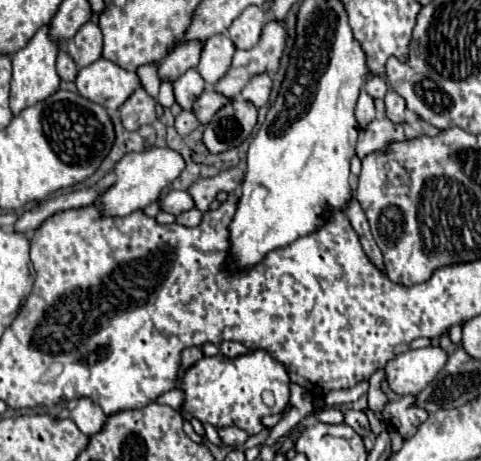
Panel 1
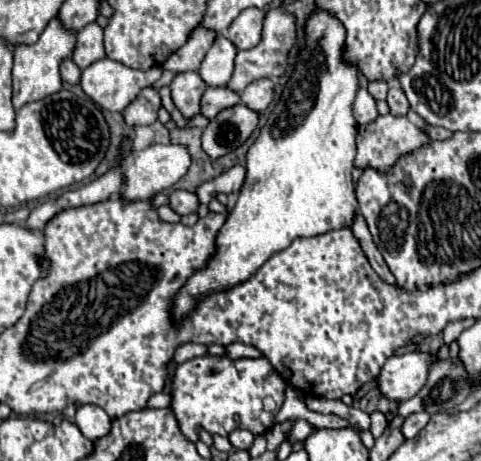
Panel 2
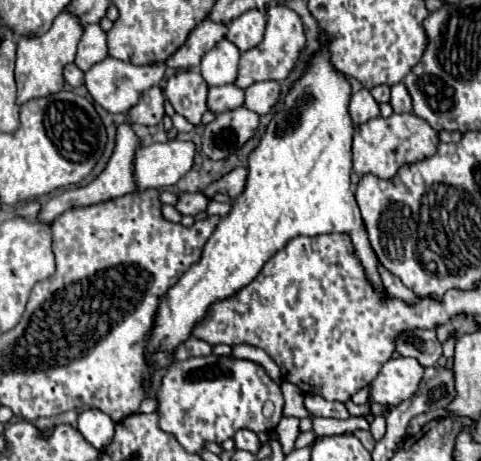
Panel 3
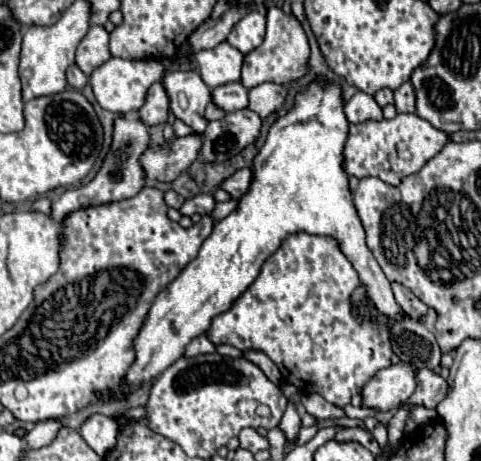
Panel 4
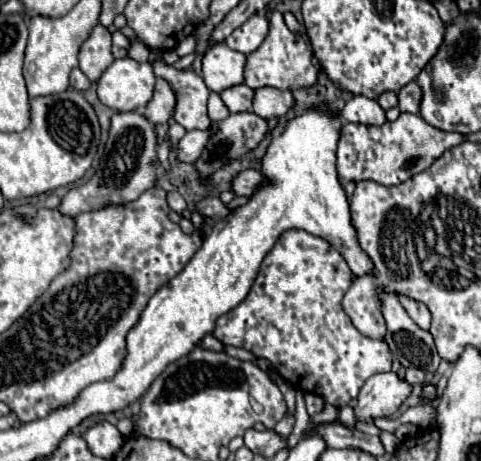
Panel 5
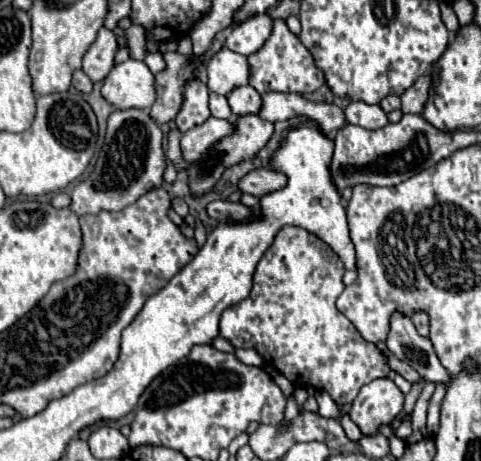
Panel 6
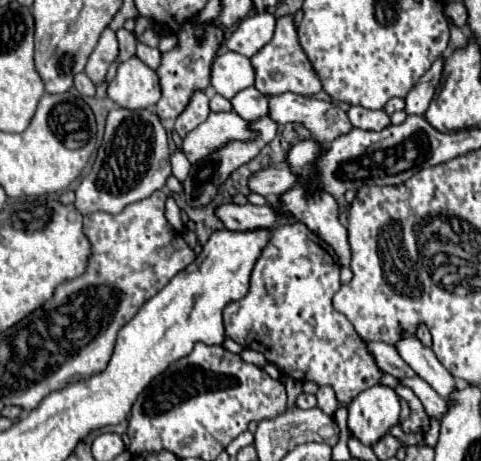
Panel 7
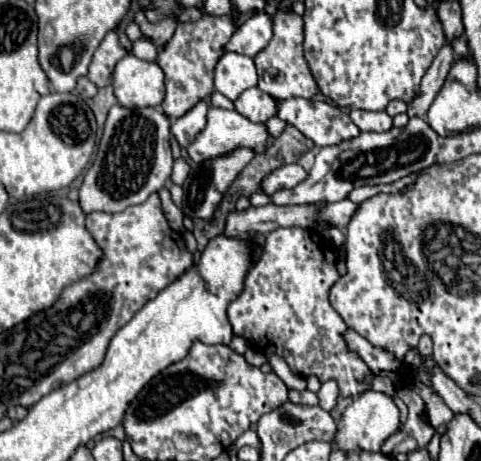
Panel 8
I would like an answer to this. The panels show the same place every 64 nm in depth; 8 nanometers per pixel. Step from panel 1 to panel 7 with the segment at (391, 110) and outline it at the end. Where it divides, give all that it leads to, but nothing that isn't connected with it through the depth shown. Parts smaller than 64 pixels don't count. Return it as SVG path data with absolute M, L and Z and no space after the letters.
M438 58L432 68L420 78L420 82L412 88L412 92L404 98L406 102L406 108L404 112L406 114L418 114L422 116L426 110L428 110L428 104L432 102L434 98L434 92L440 84L440 78L442 78L442 70L444 70L444 58Z

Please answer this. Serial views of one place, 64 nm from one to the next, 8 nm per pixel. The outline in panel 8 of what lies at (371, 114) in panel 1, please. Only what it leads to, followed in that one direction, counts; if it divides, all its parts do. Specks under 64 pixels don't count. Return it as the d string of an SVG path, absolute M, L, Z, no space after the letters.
M352 110L350 118L362 132L388 132L392 128L392 118L386 112Z

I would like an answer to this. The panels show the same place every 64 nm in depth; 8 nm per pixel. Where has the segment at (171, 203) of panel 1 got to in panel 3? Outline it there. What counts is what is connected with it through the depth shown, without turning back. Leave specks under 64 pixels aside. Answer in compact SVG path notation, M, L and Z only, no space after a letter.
M196 192L196 194L180 194L180 196L178 196L176 210L178 210L180 214L196 216L196 214L200 214L200 212L206 212L208 202L210 202L210 200L208 200L204 194L200 194L200 192Z

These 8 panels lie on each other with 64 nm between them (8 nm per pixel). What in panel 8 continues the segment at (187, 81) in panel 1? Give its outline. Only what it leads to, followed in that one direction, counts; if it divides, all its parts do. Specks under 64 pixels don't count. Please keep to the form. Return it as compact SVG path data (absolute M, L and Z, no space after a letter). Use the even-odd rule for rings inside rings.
M140 38L140 40L136 40L132 44L132 54L142 58L142 60L156 60L158 50L156 50L156 46L152 42L148 42L146 38ZM198 102L190 112L180 116L172 124L172 134L182 148L188 148L188 144L192 144L192 140L196 140L196 132L200 132L200 128L204 128L206 110L208 110L206 102Z

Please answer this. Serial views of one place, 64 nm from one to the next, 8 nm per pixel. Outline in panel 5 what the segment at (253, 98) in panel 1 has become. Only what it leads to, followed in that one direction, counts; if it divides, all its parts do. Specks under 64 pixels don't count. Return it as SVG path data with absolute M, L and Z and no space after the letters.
M258 88L254 96L252 112L256 112L264 120L272 120L284 116L290 108L294 108L294 96L290 90L276 90L276 88Z

